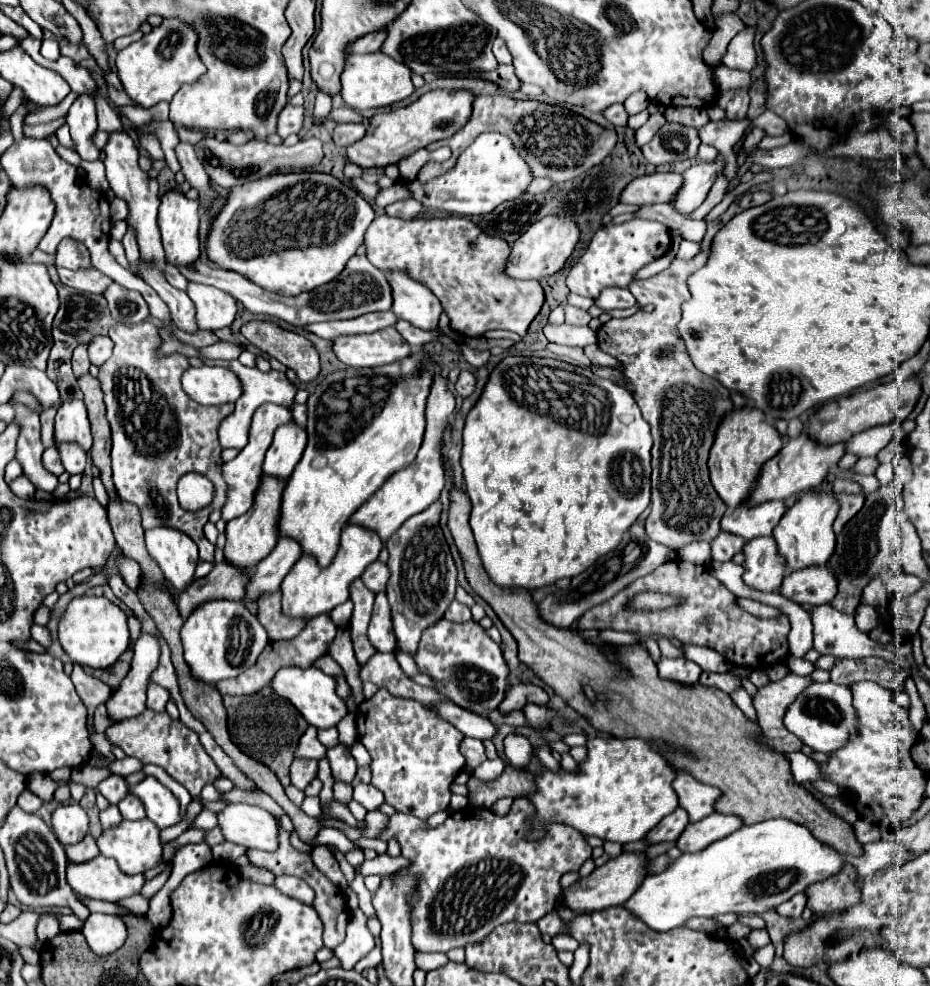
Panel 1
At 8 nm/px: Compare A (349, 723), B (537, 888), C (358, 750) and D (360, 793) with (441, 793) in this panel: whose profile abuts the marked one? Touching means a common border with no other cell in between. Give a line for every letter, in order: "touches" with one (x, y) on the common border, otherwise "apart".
A: touches (355, 726)
B: touches (412, 814)
C: touches (366, 749)
D: touches (379, 790)

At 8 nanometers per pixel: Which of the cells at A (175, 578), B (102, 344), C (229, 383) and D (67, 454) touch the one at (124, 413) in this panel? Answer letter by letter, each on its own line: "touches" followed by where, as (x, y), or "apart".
A: touches (179, 530)
B: touches (112, 350)
C: touches (195, 400)
D: apart

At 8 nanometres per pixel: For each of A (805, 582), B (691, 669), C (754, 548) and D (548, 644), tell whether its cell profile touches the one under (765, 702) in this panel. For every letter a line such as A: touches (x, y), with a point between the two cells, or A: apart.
A: apart
B: apart
C: apart
D: touches (764, 745)

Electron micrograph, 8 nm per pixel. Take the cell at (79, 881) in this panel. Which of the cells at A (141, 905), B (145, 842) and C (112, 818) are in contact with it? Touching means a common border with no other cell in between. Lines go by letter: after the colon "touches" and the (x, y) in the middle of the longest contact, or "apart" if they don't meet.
A: touches (127, 897)
B: touches (119, 867)
C: apart

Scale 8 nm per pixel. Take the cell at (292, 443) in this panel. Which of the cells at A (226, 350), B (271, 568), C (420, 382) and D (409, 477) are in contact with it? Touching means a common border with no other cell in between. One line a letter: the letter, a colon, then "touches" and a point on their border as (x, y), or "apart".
A: apart
B: apart
C: touches (301, 455)
D: apart

